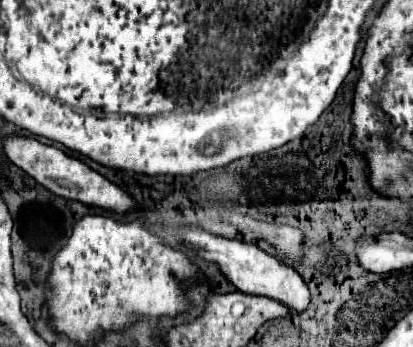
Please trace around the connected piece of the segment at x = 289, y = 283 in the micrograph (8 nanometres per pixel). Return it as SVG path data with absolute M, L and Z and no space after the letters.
M184 225L182 227L182 239L184 243L188 243L200 259L208 261L208 263L216 263L222 271L222 275L234 283L242 293L250 293L250 295L266 295L272 299L278 299L280 303L288 305L294 311L302 311L308 307L310 303L310 291L304 283L304 279L300 277L300 273L292 267L282 265L276 257L268 255L266 251L258 249L252 243L242 243L236 239L226 239L226 237L216 237L208 231L204 231L202 227L196 225Z

